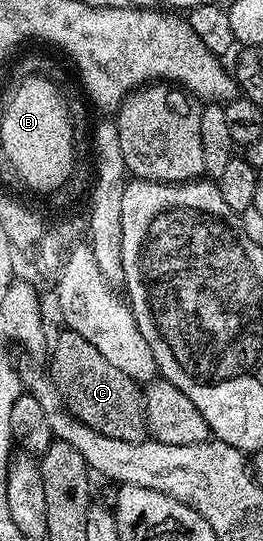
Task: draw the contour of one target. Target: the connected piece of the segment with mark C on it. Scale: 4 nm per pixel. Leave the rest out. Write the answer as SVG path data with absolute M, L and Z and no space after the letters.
M65 328L64 333L56 337L56 346L52 349L52 369L50 376L58 387L58 391L64 396L64 403L68 410L76 416L78 421L86 423L94 431L98 431L103 437L113 437L123 441L142 441L146 437L146 422L144 419L144 398L142 389L137 382L132 380L126 371L118 371L94 343L86 343L82 335L78 335L74 330Z

